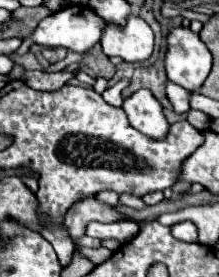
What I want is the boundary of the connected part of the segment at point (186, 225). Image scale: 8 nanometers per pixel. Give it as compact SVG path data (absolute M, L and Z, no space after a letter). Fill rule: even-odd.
M184 221L173 225L173 235L183 241L197 241L197 227L191 221Z

